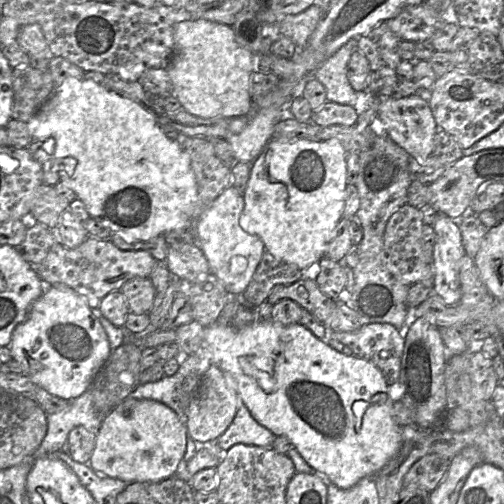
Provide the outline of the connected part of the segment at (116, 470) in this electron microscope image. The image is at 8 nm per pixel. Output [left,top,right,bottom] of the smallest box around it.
[89,399,188,483]

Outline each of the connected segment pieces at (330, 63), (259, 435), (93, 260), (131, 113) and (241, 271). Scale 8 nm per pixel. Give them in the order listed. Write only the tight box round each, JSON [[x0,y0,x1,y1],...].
[[313,40,361,107],[214,393,275,452],[32,236,158,308],[27,77,199,243],[198,186,265,297]]

